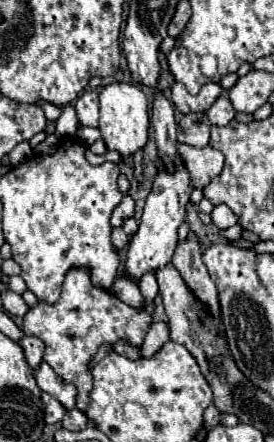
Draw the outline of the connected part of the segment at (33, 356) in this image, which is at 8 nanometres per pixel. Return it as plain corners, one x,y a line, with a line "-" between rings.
25,335
21,341
19,341
23,353
25,353
25,359
27,363
35,369
39,363
41,363
41,357
43,357
43,351
45,351
45,345
41,339
33,337
33,335

